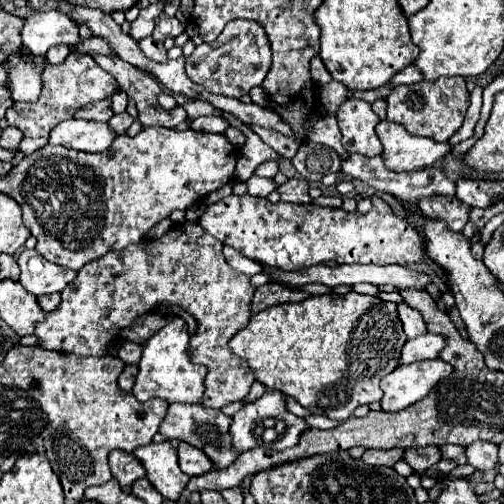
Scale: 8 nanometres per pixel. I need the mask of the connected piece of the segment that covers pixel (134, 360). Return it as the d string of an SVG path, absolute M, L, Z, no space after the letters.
M123 341L121 349L119 349L119 359L127 365L137 365L139 359L141 359L141 351L143 347L139 343L133 343L133 341Z

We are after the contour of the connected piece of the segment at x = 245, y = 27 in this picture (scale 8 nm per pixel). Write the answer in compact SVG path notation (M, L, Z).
M235 19L227 23L221 34L212 44L202 43L197 46L189 59L185 61L187 77L209 89L211 93L241 99L249 91L263 83L271 65L271 47L265 31L255 21Z

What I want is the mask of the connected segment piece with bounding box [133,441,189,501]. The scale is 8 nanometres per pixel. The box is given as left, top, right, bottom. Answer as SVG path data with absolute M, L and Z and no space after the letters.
M169 441L137 447L133 455L143 463L147 469L147 479L165 499L175 501L181 495L189 477L179 469L177 451Z

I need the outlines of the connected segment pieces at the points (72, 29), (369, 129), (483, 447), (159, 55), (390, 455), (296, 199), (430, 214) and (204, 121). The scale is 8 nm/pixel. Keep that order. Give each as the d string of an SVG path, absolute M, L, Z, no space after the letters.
M61 11L37 13L25 19L25 27L21 35L23 35L23 45L33 55L45 55L49 47L59 43L73 47L79 41L77 25L73 25L69 17Z
M347 99L337 111L337 123L343 135L345 151L365 157L381 155L383 145L375 133L377 121L379 117L371 111L369 103L359 99Z
M475 441L467 447L467 461L475 469L493 469L497 465L497 445L489 441Z
M153 37L141 39L141 41L139 41L139 47L141 47L141 51L145 53L147 59L157 61L157 63L165 63L165 61L167 61L167 49L163 47L163 43L153 41Z
M389 449L389 451L365 451L363 453L363 461L367 465L389 465L393 467L395 461L399 461L403 457L403 451L401 449Z
M289 179L283 185L277 185L275 189L281 195L281 201L289 201L289 203L311 203L309 197L309 185L305 179Z
M429 197L427 201L417 203L425 219L445 221L449 231L461 231L469 221L469 205L459 199L449 201L449 197Z
M197 117L193 119L195 131L207 131L207 133L223 133L229 125L219 117Z

